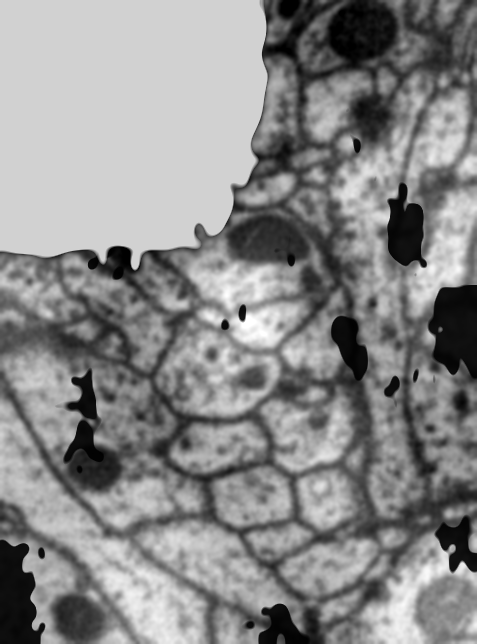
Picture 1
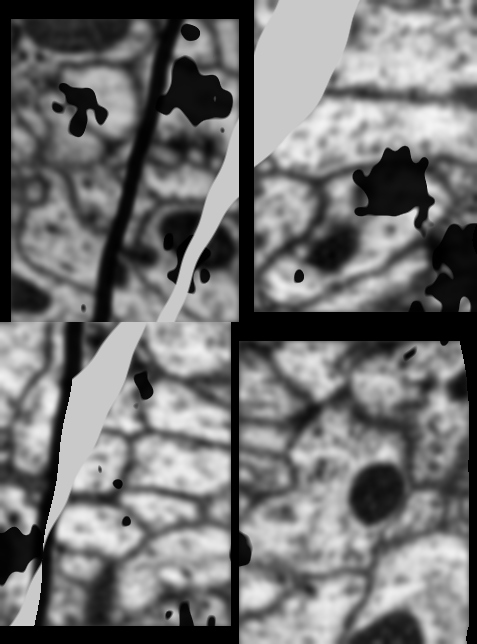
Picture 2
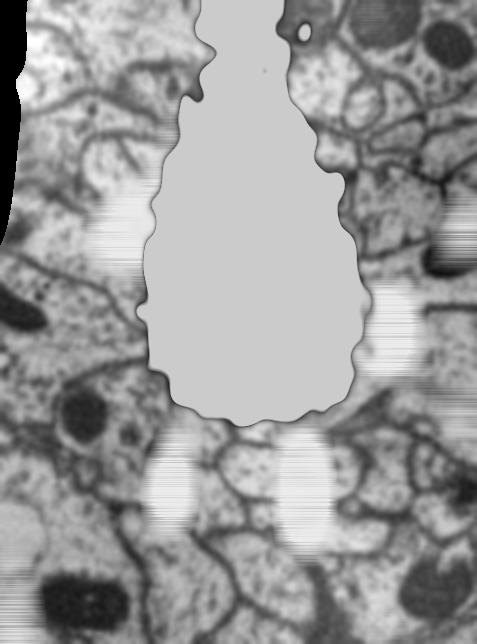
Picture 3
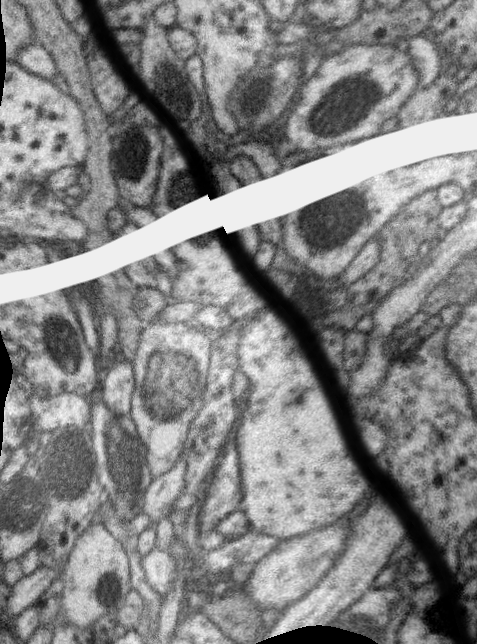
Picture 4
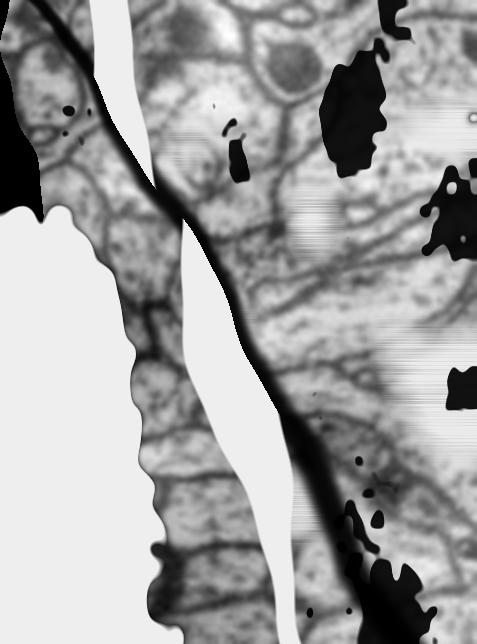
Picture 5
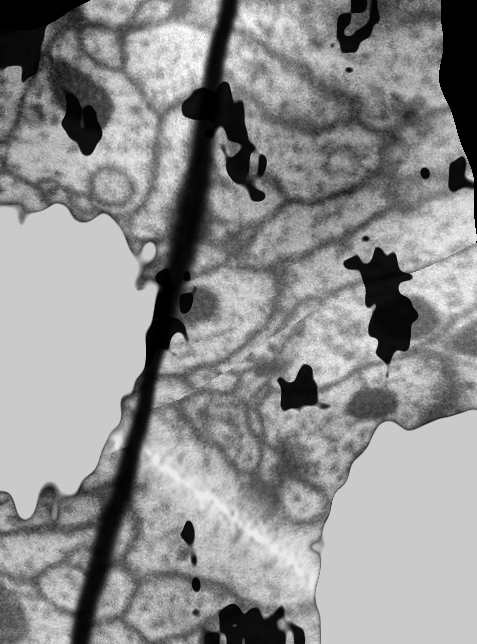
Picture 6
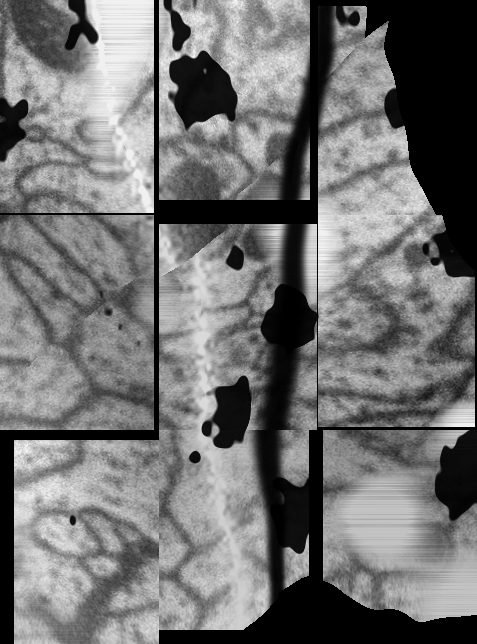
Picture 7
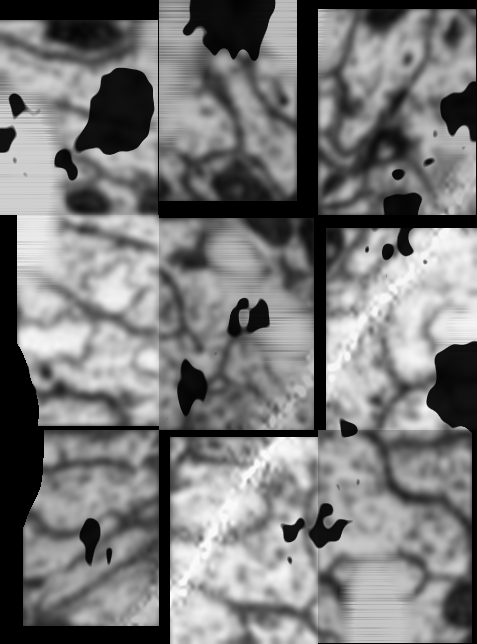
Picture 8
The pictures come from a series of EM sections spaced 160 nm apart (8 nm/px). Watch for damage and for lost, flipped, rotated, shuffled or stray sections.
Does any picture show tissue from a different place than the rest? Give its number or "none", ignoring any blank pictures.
4

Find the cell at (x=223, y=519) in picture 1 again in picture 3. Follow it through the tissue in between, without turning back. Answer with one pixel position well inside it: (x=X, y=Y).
(x=268, y=475)

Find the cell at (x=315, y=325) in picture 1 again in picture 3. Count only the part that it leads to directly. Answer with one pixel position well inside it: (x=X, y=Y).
(x=457, y=266)

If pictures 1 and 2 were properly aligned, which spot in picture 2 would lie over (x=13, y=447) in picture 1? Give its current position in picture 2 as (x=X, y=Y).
(x=450, y=458)

